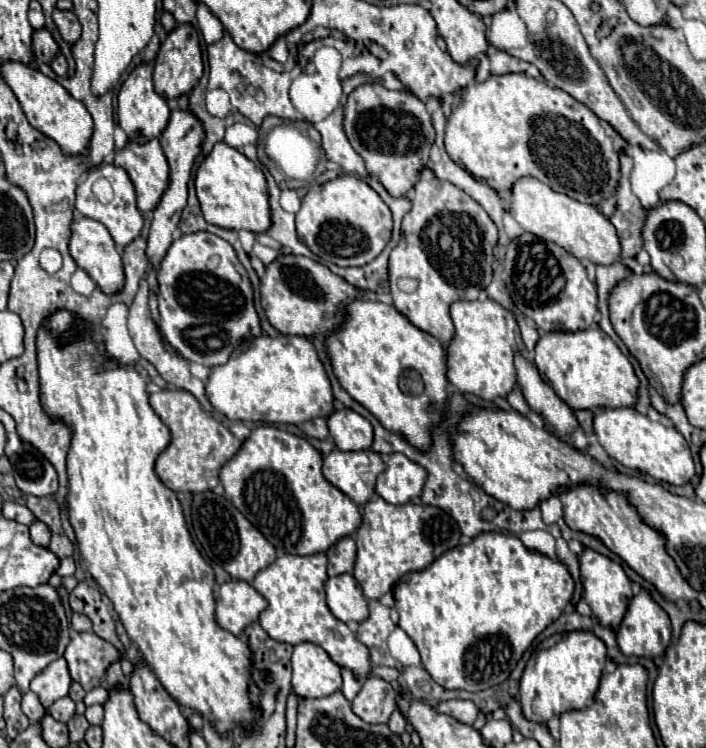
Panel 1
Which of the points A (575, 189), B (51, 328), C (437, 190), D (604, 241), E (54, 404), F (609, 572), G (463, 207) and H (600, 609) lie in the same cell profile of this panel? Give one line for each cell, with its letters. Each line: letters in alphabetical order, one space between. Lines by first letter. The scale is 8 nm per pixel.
A
B E
C G
D
F H

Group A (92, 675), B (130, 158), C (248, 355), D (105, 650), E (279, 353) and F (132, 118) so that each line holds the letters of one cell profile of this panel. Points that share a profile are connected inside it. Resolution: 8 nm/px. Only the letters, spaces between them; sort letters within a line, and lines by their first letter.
A D
B
C E
F

